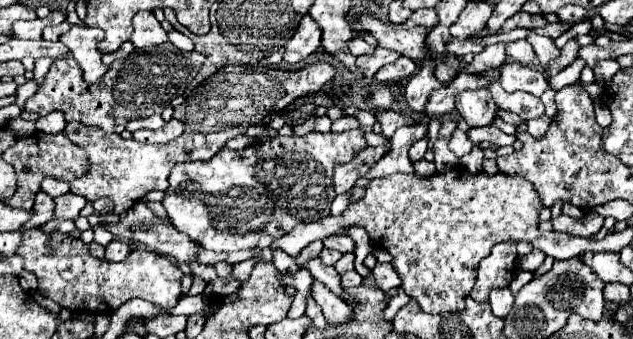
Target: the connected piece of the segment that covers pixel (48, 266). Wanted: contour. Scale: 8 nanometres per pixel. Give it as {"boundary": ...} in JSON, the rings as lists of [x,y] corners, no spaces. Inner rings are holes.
{"boundary":[[[32,228],[23,232],[16,254],[24,258],[24,270],[36,274],[38,292],[54,300],[60,308],[68,308],[72,312],[112,314],[124,302],[142,298],[160,308],[160,314],[156,316],[168,316],[180,300],[182,270],[174,260],[158,256],[146,248],[134,248],[126,260],[114,264],[94,258],[88,252],[88,244],[72,234],[46,234],[40,228]]]}

